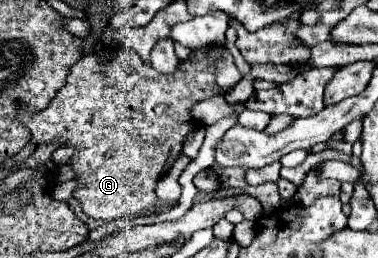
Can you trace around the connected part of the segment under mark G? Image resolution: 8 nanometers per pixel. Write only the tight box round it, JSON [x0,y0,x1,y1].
[17,47,221,221]

